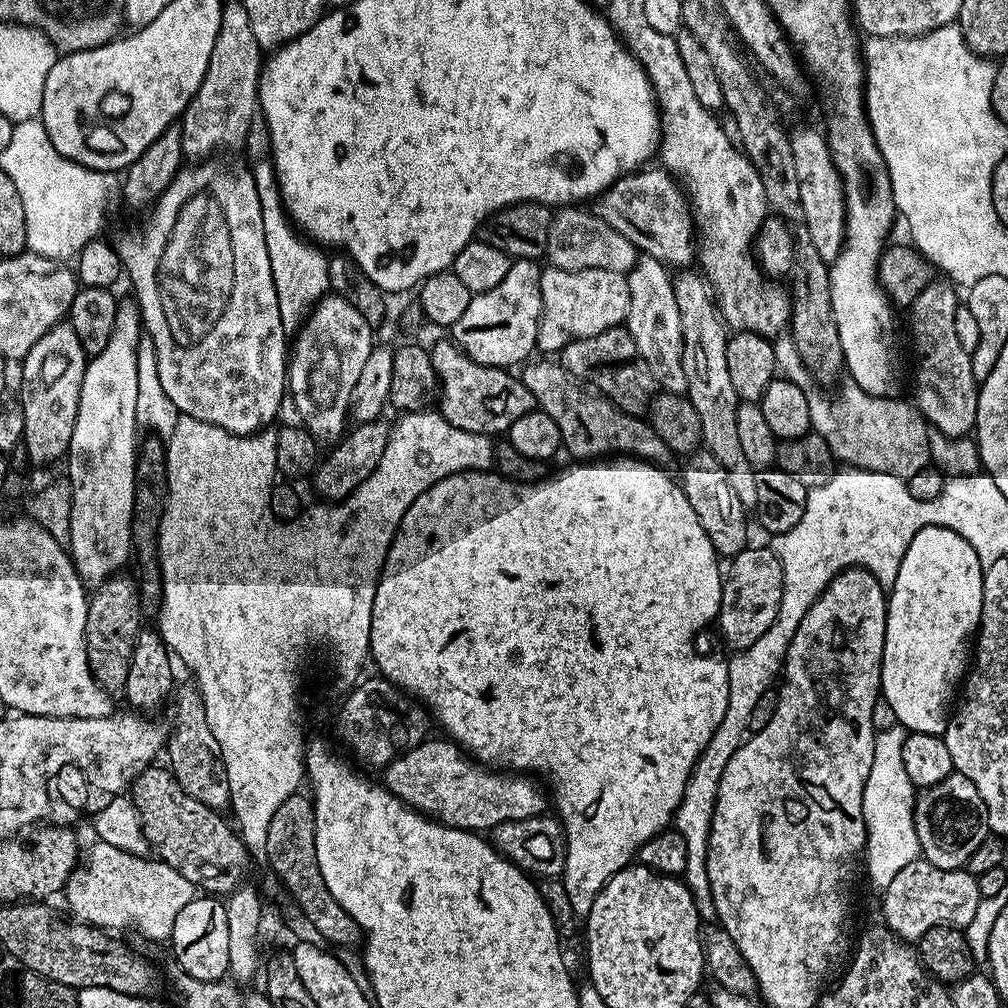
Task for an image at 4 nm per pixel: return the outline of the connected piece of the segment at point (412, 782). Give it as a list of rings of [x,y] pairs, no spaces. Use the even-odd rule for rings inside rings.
[[[429,738],[414,750],[397,756],[389,762],[387,768],[383,769],[382,776],[384,776],[382,777],[384,787],[403,804],[448,828],[462,828],[465,832],[484,834],[507,820],[539,816],[545,811],[545,789],[543,792],[535,784],[537,781],[531,775],[517,774],[507,770],[493,770],[487,766],[481,766],[475,759],[469,758],[459,744],[447,738],[441,738],[441,740]]]

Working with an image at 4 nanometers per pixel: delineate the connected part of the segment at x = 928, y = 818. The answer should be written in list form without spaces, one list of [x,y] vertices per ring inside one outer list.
[[[955,770],[946,778],[942,778],[942,782],[923,789],[915,797],[913,818],[923,859],[929,860],[931,864],[942,870],[963,869],[970,856],[974,854],[978,846],[982,845],[983,840],[990,834],[984,803],[974,786],[974,782],[970,782],[970,778],[966,778]]]

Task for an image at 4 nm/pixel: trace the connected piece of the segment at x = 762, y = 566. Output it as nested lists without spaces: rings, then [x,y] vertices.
[[[749,546],[740,551],[737,556],[731,557],[729,566],[727,565],[726,571],[722,576],[722,594],[720,595],[720,610],[718,613],[718,624],[720,620],[720,632],[724,635],[726,643],[732,647],[732,650],[739,650],[741,648],[749,648],[754,646],[754,642],[758,638],[762,638],[762,634],[766,634],[766,630],[770,630],[770,626],[774,626],[774,622],[778,618],[778,606],[782,602],[782,590],[784,589],[784,575],[782,574],[782,562],[777,558],[775,551],[771,547],[768,548],[755,548],[755,546]]]

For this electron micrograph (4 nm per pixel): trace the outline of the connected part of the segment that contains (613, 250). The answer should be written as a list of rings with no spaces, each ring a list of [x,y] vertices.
[[[564,206],[553,215],[548,231],[546,260],[553,268],[562,270],[610,270],[627,273],[638,259],[636,247],[618,234],[595,211],[583,212],[580,206]]]

